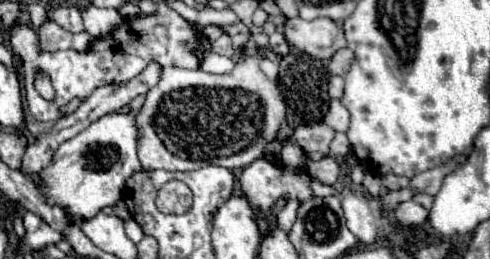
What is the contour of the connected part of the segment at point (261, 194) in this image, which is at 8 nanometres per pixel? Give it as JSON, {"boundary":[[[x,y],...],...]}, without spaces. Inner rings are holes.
{"boundary":[[[258,158],[256,162],[252,162],[248,168],[244,168],[242,176],[240,176],[240,184],[244,190],[244,196],[250,200],[250,204],[260,212],[258,216],[258,226],[260,232],[264,234],[268,228],[268,216],[270,210],[276,206],[276,200],[280,196],[288,196],[288,198],[298,198],[300,202],[306,202],[312,198],[312,190],[310,190],[310,178],[306,174],[298,174],[294,170],[288,170],[284,166],[272,164],[266,158]]]}

